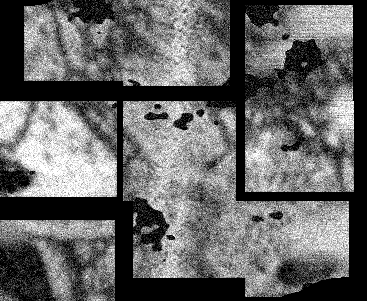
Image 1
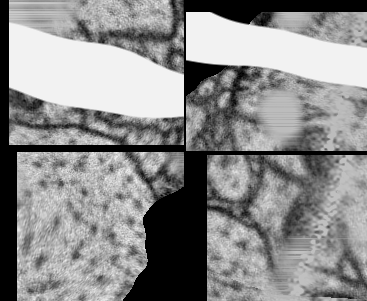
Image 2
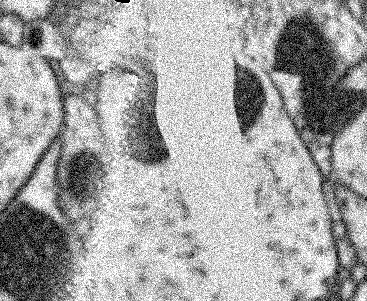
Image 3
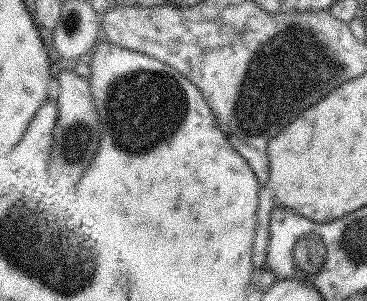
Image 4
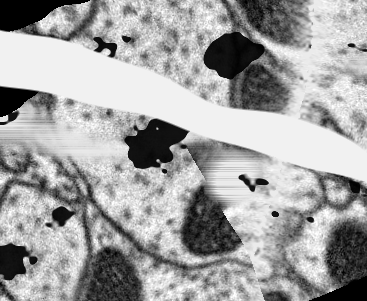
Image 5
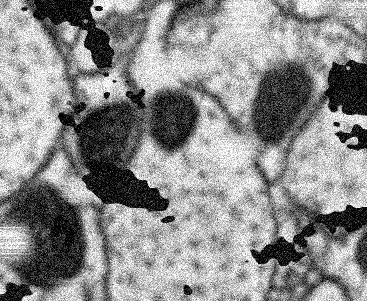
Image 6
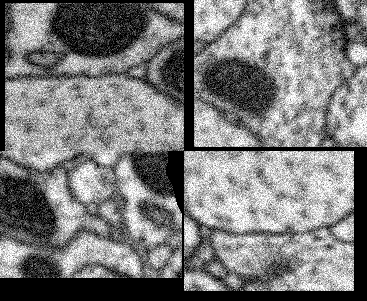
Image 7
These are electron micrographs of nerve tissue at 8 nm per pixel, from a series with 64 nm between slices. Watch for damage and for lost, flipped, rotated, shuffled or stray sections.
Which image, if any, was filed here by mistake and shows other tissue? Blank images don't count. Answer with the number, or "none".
1

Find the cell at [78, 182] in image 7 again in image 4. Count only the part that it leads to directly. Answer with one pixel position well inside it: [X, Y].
[76, 31]

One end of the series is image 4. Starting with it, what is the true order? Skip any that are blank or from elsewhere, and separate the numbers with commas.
4, 3, 5, 2, 6, 7

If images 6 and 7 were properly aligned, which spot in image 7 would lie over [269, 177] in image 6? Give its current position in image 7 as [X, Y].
[330, 229]

